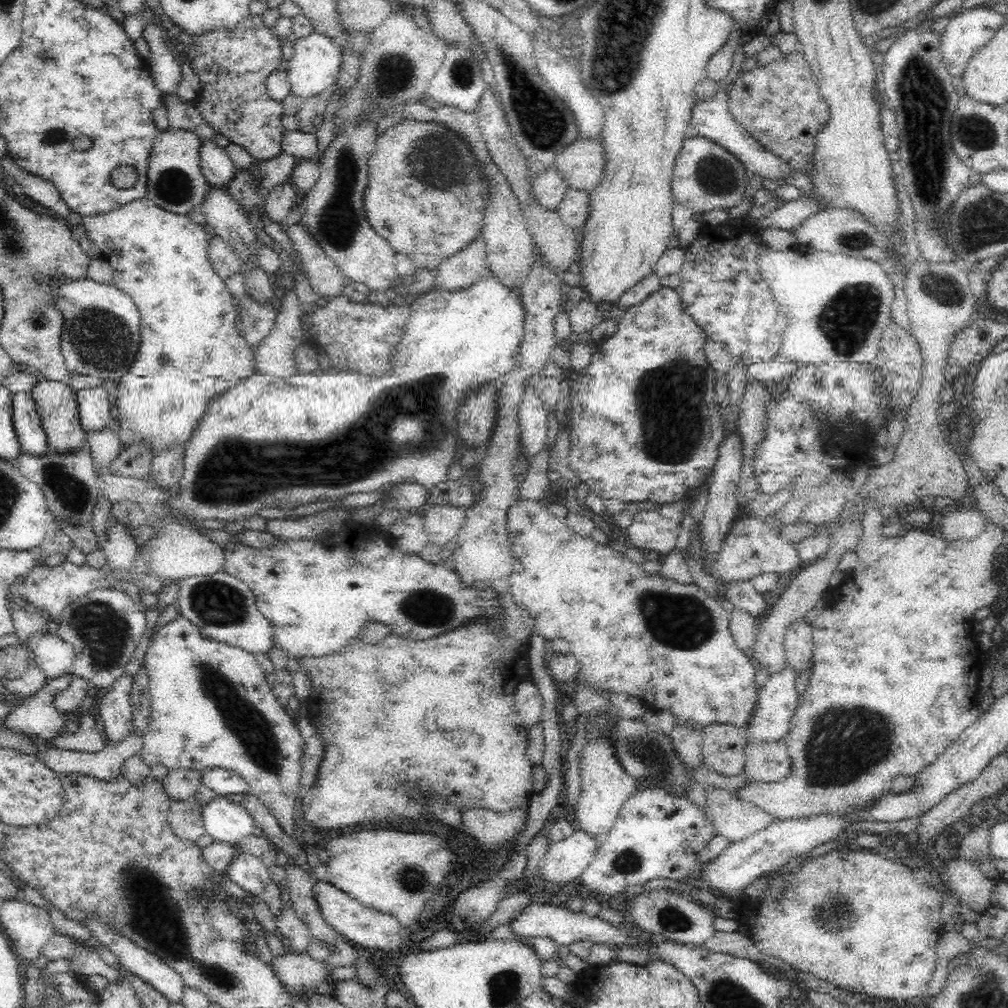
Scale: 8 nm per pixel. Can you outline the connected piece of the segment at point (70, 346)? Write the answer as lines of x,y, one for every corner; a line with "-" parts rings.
80,278
72,279
49,279
44,283
37,281
37,284
51,284
52,299
54,299
54,309
60,311
62,315
62,328
60,328
61,356
70,374
91,376
102,380
118,381
128,371
132,363
137,358
137,351
140,345
140,313
130,299
128,294
122,294
113,285
106,285

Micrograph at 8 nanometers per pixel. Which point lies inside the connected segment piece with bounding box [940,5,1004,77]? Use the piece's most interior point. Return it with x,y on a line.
968,30

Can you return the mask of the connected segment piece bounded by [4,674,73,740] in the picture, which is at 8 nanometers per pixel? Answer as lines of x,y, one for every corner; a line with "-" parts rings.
68,674
58,679
48,679
46,685
32,698
26,698
6,716
4,725
14,732
52,740
67,723
54,705
54,696
70,686
73,676

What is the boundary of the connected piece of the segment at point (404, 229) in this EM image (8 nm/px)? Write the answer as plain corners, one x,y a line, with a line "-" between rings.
404,119
377,138
374,152
366,164
368,182
362,200
367,222
384,238
394,253
412,260
417,268
434,272
446,258
452,258
478,240
483,230
484,214
491,197
485,168
471,146
449,126
439,122

